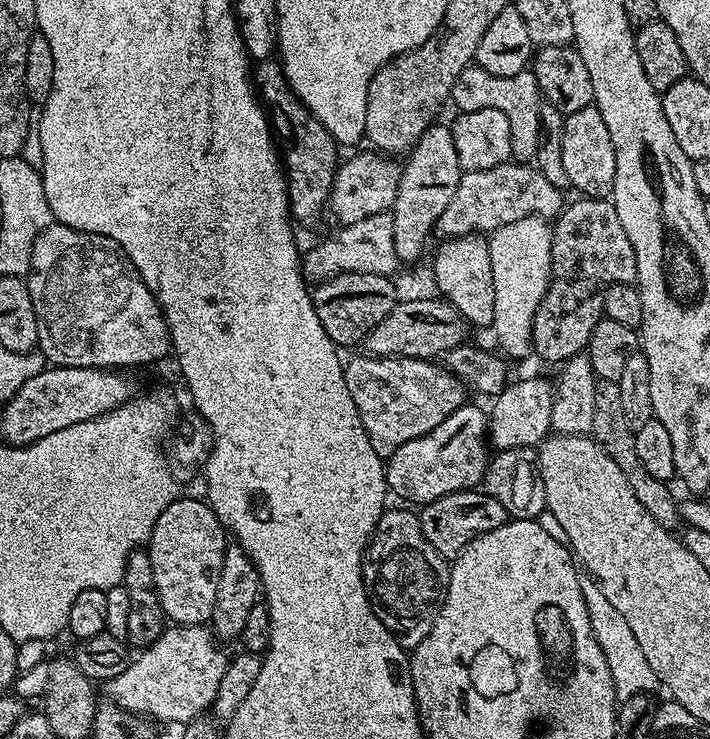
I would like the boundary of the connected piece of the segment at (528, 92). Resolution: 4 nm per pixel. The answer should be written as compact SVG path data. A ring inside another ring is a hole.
M473 62L462 70L462 74L458 74L458 78L454 78L450 100L453 105L457 104L457 109L460 112L473 112L474 110L486 110L487 108L490 110L502 110L502 114L506 114L506 122L510 122L511 159L516 162L535 161L536 151L538 150L538 134L542 130L542 123L540 124L542 97L538 82L530 70L519 72L513 76L499 76L498 74L490 74L486 70L482 70Z

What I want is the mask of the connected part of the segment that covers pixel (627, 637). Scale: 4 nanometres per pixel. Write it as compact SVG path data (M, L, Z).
M580 566L576 569L576 577L582 586L582 598L586 602L586 610L590 614L590 626L594 630L594 638L598 646L602 646L602 654L606 654L606 662L610 666L610 674L614 678L614 690L617 701L634 698L639 692L655 693L658 681L654 670L650 670L650 662L646 662L646 654L638 646L638 638L634 638L634 630L610 602L606 602L606 594L602 594L596 585L596 579L588 575L588 571Z

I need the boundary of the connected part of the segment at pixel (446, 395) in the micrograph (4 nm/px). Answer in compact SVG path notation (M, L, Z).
M363 355L344 364L346 390L354 398L358 418L362 418L374 454L382 458L392 456L398 446L434 430L438 422L446 422L454 410L466 403L464 381L439 363L405 356Z

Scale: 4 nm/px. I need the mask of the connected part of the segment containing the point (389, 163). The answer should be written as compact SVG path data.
M375 150L367 151L350 157L345 164L343 161L337 167L332 193L328 196L326 205L330 216L332 212L333 218L337 220L337 225L359 222L374 215L384 216L394 206L400 185L401 165Z

